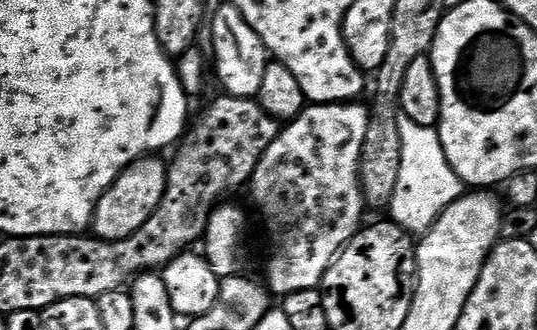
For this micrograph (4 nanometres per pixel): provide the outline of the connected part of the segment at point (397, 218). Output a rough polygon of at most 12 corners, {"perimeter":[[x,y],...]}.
{"perimeter":[[398,114],[390,220],[421,235],[465,193],[436,128]]}

